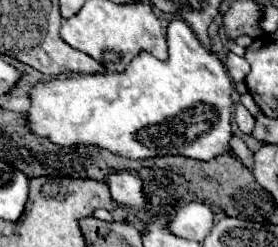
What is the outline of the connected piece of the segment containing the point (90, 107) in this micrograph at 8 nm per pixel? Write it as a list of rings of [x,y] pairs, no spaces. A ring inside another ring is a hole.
[[[173,20],[167,28],[169,58],[165,62],[143,52],[137,54],[125,72],[121,74],[73,74],[67,78],[53,78],[37,82],[29,100],[31,106],[25,112],[27,128],[41,138],[49,138],[57,146],[99,146],[113,154],[145,160],[155,156],[179,154],[197,160],[211,160],[229,152],[231,138],[231,106],[233,106],[233,80],[225,72],[223,64],[213,52],[207,52],[191,26],[181,20]]]

